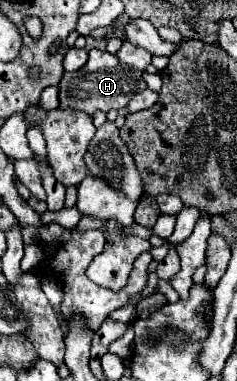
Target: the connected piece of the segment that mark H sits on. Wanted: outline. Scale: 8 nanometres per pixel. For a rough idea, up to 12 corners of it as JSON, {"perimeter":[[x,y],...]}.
{"perimeter":[[105,50],[65,72],[59,108],[121,110],[147,84]]}

